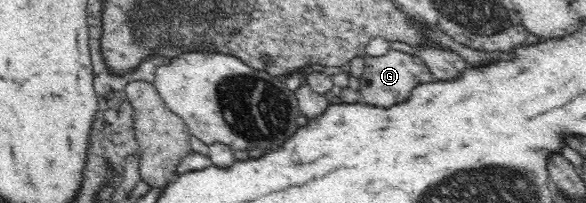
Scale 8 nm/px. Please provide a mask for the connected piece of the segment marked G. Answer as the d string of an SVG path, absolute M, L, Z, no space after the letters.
M392 49L384 56L365 55L363 58L365 58L366 67L362 77L359 78L359 95L365 103L375 107L391 107L395 103L407 101L413 87L417 87L419 83L429 83L429 79L434 77L427 65L421 61L421 58L398 50Z

